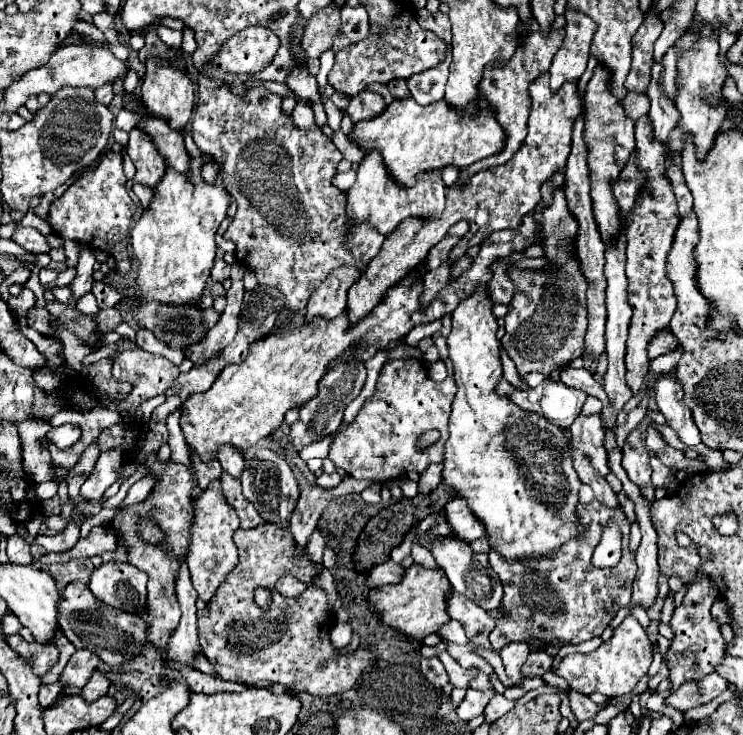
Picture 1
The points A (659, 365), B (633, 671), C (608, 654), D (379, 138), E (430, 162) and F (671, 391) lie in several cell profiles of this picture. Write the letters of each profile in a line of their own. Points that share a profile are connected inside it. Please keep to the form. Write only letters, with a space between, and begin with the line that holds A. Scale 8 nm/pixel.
A
B C
D E
F

